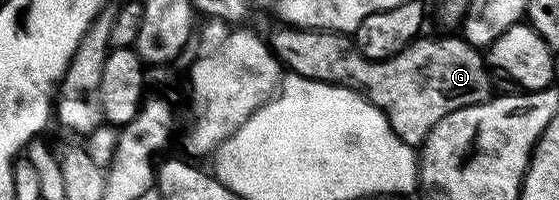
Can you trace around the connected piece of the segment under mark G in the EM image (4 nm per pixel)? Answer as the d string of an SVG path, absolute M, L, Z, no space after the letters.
M279 26L267 36L267 43L292 74L340 83L360 91L385 114L393 126L393 132L400 135L405 143L424 143L431 129L435 129L435 125L439 125L447 113L482 103L495 91L495 75L486 56L465 38L453 33L446 34L446 39L418 37L397 55L372 59L358 49L356 38L340 31L322 31L320 27Z

